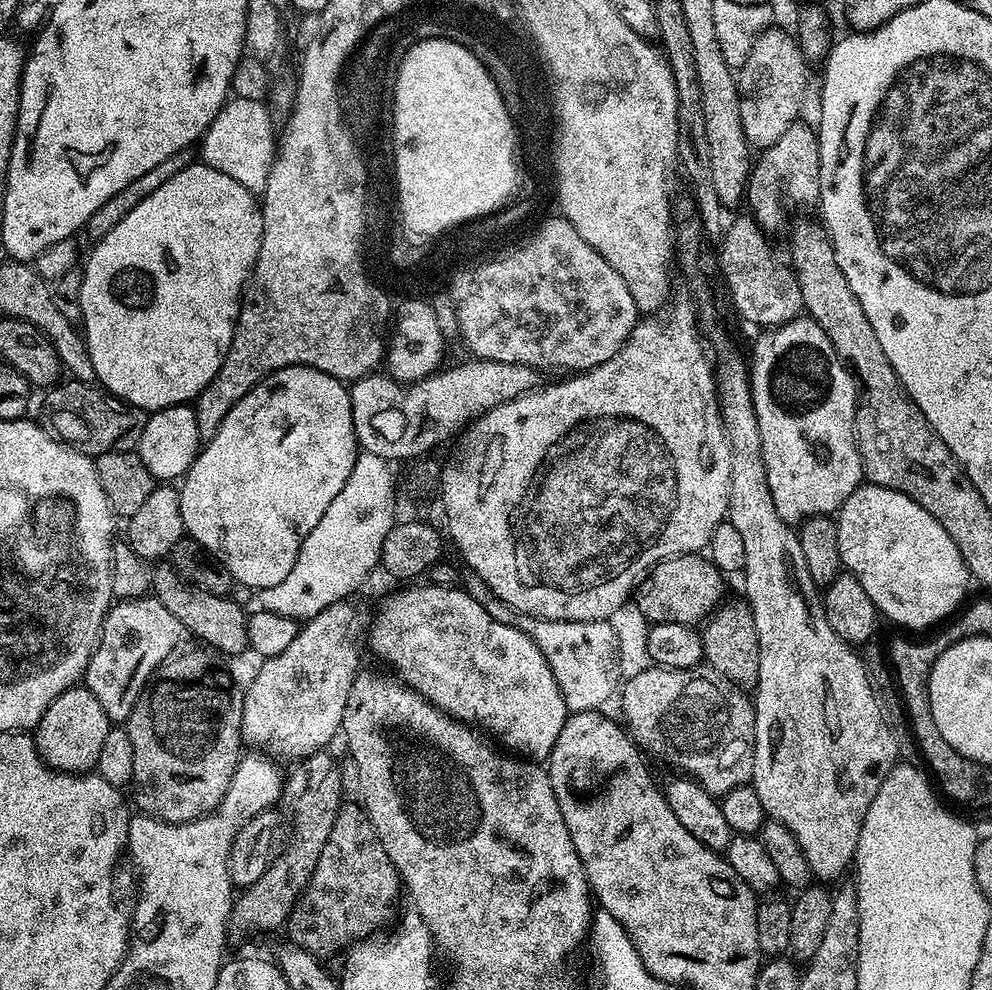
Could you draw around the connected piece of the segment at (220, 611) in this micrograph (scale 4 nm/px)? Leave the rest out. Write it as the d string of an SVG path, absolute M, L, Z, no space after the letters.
M171 563L151 569L150 588L162 606L166 606L166 610L170 610L170 614L182 622L185 633L192 635L193 632L200 639L197 641L229 657L248 648L248 616L231 598L212 596L208 592L197 590Z

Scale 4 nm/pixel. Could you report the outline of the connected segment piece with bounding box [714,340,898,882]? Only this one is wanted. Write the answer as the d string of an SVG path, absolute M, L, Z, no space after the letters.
M720 340L716 344L717 352L714 352L714 371L716 374L716 393L720 399L720 413L724 419L724 429L728 435L728 441L730 442L730 454L732 455L732 469L730 470L730 502L728 503L728 515L726 517L727 523L733 524L738 530L738 534L742 534L742 543L746 550L746 562L744 563L744 570L742 573L742 579L744 579L744 592L743 595L748 601L749 608L752 609L754 614L754 626L758 630L758 646L760 647L760 665L758 666L758 678L754 685L754 707L756 709L756 741L754 742L754 770L752 771L752 779L750 781L752 789L758 794L758 798L762 798L762 806L764 807L765 817L782 822L782 826L786 826L790 830L790 834L794 834L794 838L798 838L798 846L802 846L802 854L806 854L806 862L810 866L813 877L820 882L828 882L824 880L836 880L839 881L844 871L849 871L850 865L856 858L856 847L858 846L858 838L862 834L862 826L864 825L864 819L866 814L870 810L870 802L874 802L874 794L878 794L878 790L882 786L882 782L890 774L890 770L898 762L898 756L896 756L896 736L894 733L888 730L888 724L884 721L884 712L880 709L880 704L876 701L876 696L872 693L872 684L868 681L868 672L864 669L864 664L855 656L853 645L846 643L842 638L838 638L838 634L834 634L834 626L830 626L830 622L826 618L824 613L824 605L821 597L818 595L818 587L811 580L810 571L807 570L806 560L802 554L802 546L800 545L800 538L797 529L793 527L789 521L782 519L778 514L778 510L774 506L774 498L770 494L770 486L768 485L768 479L766 478L766 466L764 465L764 459L762 458L762 438L760 437L760 431L758 430L758 418L756 417L756 411L752 405L752 382L750 379L750 370L746 365L746 360L739 356L726 341Z

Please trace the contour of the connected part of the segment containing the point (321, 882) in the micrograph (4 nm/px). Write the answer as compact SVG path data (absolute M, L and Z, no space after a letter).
M359 807L347 808L336 817L310 887L290 917L291 943L321 957L371 937L375 928L391 918L392 903L402 892L402 877L377 841L372 825Z

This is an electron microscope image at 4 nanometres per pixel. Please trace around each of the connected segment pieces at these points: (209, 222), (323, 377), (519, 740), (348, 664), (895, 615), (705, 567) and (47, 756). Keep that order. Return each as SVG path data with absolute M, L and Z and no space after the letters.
M203 162L189 163L187 168L182 169L178 174L174 174L166 182L162 182L162 186L158 186L158 190L154 190L142 202L138 202L138 206L131 208L127 214L122 218L122 222L118 222L110 229L105 236L99 237L95 241L96 249L88 256L88 261L83 261L82 267L84 270L84 277L82 278L82 286L80 287L80 301L82 302L82 339L88 345L88 353L90 354L90 362L94 362L94 370L96 371L96 380L113 397L119 398L125 405L133 408L143 408L149 413L157 412L159 408L168 408L172 404L188 404L195 401L204 387L209 384L214 378L214 374L218 374L218 370L224 365L226 354L232 345L232 339L236 333L236 319L240 316L240 305L242 297L246 292L246 281L251 277L255 267L256 259L260 253L262 246L262 238L264 237L264 213L261 205L258 203L257 197L250 191L246 190L246 186L238 186L238 182L234 182L234 178L226 178L226 174L222 174L218 170L214 170L210 165Z
M304 364L271 372L265 380L259 380L232 407L230 414L226 414L226 418L222 418L214 438L201 447L196 461L184 473L182 483L178 488L184 531L189 537L193 536L197 541L192 540L209 556L213 556L219 561L237 585L245 584L246 587L253 588L253 590L278 586L278 582L282 582L282 578L286 578L286 574L290 574L290 570L298 558L298 550L310 534L310 530L314 530L314 526L318 526L318 522L322 522L322 514L326 514L330 502L334 502L334 498L342 491L342 486L346 486L346 478L350 478L350 470L354 470L357 455L358 445L352 421L352 394L346 387L345 381L334 378L317 368L307 368Z
M419 584L401 587L404 588L401 592L385 598L372 624L373 650L408 687L426 698L435 708L441 708L447 716L485 733L493 732L501 736L505 744L503 747L521 757L533 762L547 761L570 711L542 650L522 630L490 618L490 614L459 587Z
M352 602L331 604L329 608L319 612L313 620L307 621L307 623L297 631L294 642L290 642L290 646L286 646L286 650L282 650L282 654L267 657L267 659L261 663L264 665L257 670L256 677L249 682L248 689L243 689L244 705L242 706L242 722L240 723L240 734L243 743L245 745L253 744L253 746L256 747L253 749L263 750L265 753L271 754L281 761L292 760L291 762L300 762L304 760L305 757L314 755L315 752L327 749L329 747L328 743L330 743L335 736L337 739L338 733L341 731L344 722L344 711L346 710L346 698L350 694L352 683L354 682L357 672L361 671L362 668L362 664L360 664L359 644L360 612L352 605Z
M864 482L839 508L838 516L840 563L862 582L862 590L870 594L870 602L883 619L885 616L904 628L931 629L965 603L964 591L970 581L966 562L954 546L954 538L918 502L901 492Z
M703 555L671 556L647 573L642 586L637 587L634 593L634 603L652 624L674 622L696 626L707 621L725 599L724 580L712 561Z
M88 687L67 688L48 704L46 714L42 714L40 723L36 725L36 749L40 751L45 764L57 772L88 774L95 769L98 754L102 754L102 742L106 742L109 727L110 721L106 710L102 710L102 702L94 698Z

